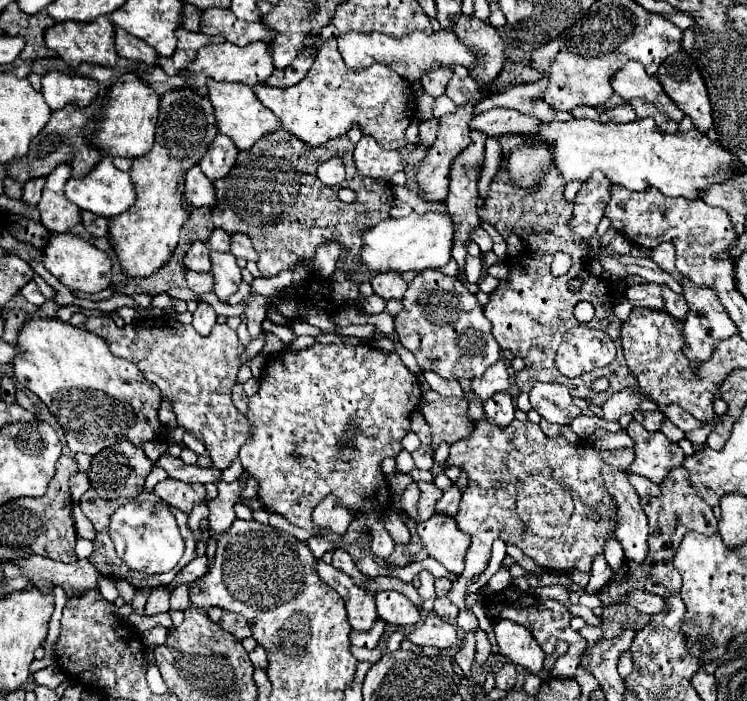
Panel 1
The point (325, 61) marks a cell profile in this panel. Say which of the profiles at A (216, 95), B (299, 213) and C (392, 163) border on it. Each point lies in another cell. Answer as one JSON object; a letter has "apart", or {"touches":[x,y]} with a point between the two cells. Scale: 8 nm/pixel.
{"A":{"touches":[267,107]},"B":{"touches":[309,143]},"C":{"touches":[380,146]}}

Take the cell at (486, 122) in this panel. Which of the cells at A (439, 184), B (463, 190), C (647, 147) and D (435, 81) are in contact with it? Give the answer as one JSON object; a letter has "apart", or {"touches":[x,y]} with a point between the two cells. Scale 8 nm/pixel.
{"A":{"touches":[469,123]},"B":{"touches":[480,131]},"C":{"touches":[537,129]},"D":"apart"}

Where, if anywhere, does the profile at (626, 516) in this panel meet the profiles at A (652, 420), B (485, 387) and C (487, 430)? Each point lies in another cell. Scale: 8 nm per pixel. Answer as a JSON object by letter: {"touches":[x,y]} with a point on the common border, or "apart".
{"A":"apart","B":"apart","C":{"touches":[608,491]}}

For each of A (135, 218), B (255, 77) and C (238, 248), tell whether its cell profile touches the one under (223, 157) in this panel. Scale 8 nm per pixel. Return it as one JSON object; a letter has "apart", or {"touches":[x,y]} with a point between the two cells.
{"A":{"touches":[208,147]},"B":"apart","C":"apart"}

